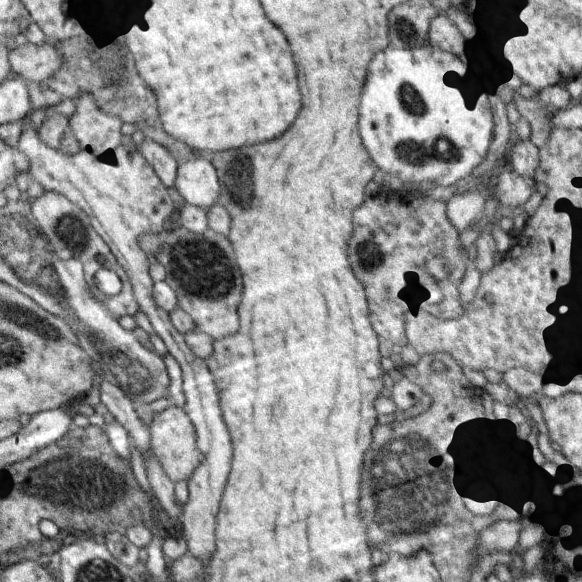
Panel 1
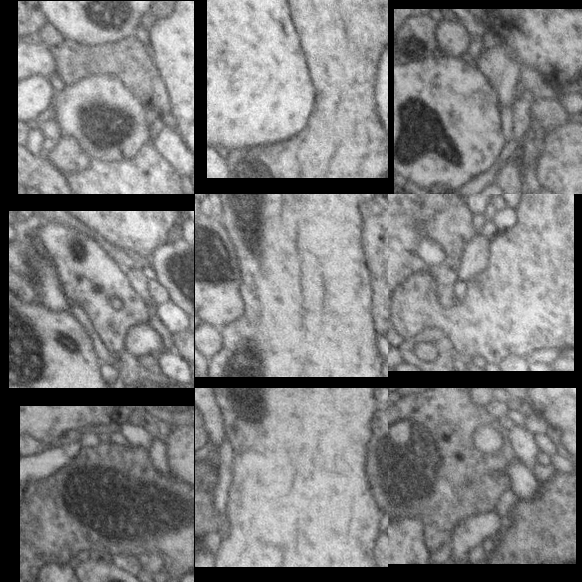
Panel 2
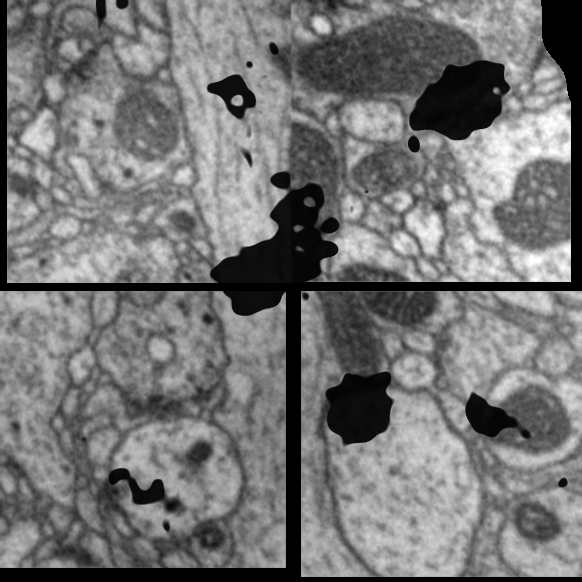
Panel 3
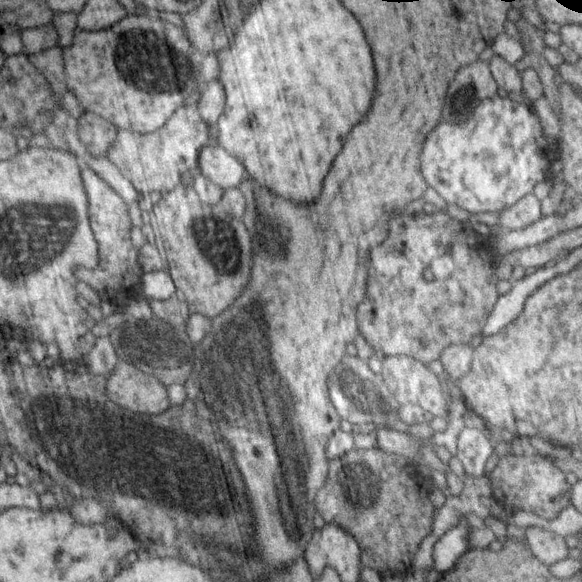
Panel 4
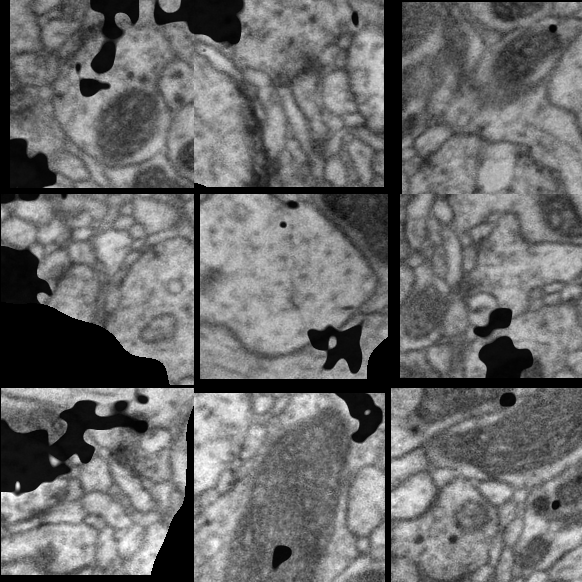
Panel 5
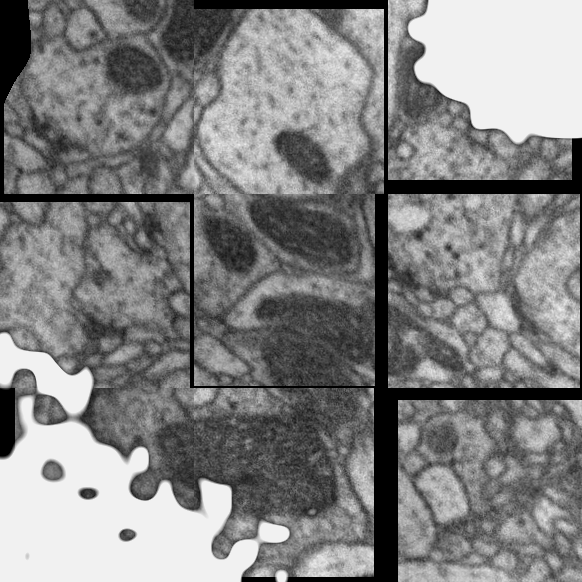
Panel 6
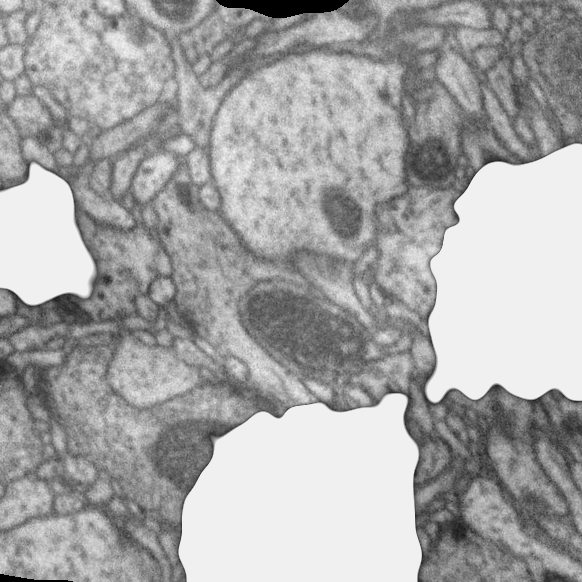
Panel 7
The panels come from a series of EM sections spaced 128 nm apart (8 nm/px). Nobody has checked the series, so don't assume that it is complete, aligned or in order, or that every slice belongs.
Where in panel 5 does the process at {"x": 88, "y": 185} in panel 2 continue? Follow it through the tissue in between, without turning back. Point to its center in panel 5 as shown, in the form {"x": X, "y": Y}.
{"x": 26, "y": 118}

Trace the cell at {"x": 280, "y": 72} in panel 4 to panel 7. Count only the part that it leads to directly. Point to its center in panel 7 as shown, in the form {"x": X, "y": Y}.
{"x": 302, "y": 152}

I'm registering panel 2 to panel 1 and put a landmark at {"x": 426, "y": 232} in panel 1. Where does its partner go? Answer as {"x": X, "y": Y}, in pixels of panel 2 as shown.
{"x": 418, "y": 214}

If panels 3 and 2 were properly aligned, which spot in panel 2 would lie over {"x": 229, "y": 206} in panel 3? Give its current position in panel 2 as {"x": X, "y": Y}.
{"x": 345, "y": 367}

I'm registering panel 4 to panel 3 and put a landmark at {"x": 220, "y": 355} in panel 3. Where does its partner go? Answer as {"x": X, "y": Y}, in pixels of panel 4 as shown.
{"x": 384, "y": 249}

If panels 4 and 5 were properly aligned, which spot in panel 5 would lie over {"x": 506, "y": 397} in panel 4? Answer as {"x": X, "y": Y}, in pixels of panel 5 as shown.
{"x": 157, "y": 278}

